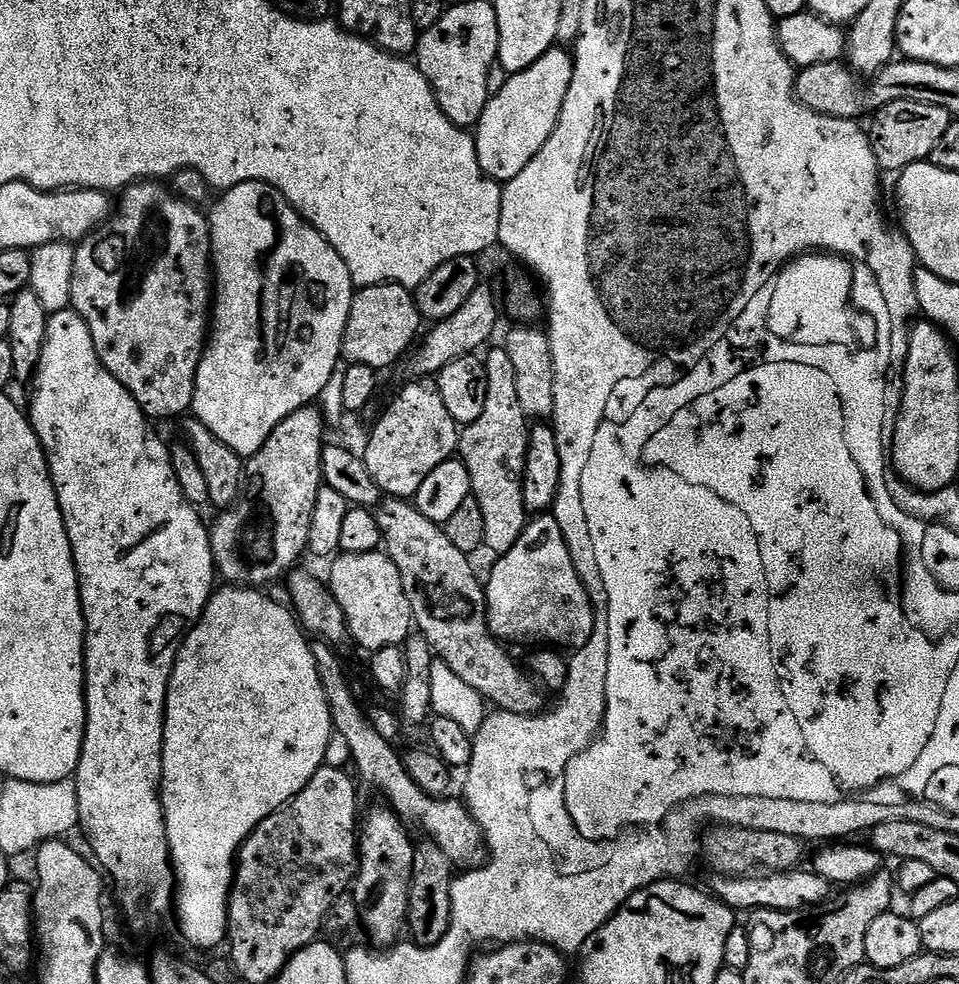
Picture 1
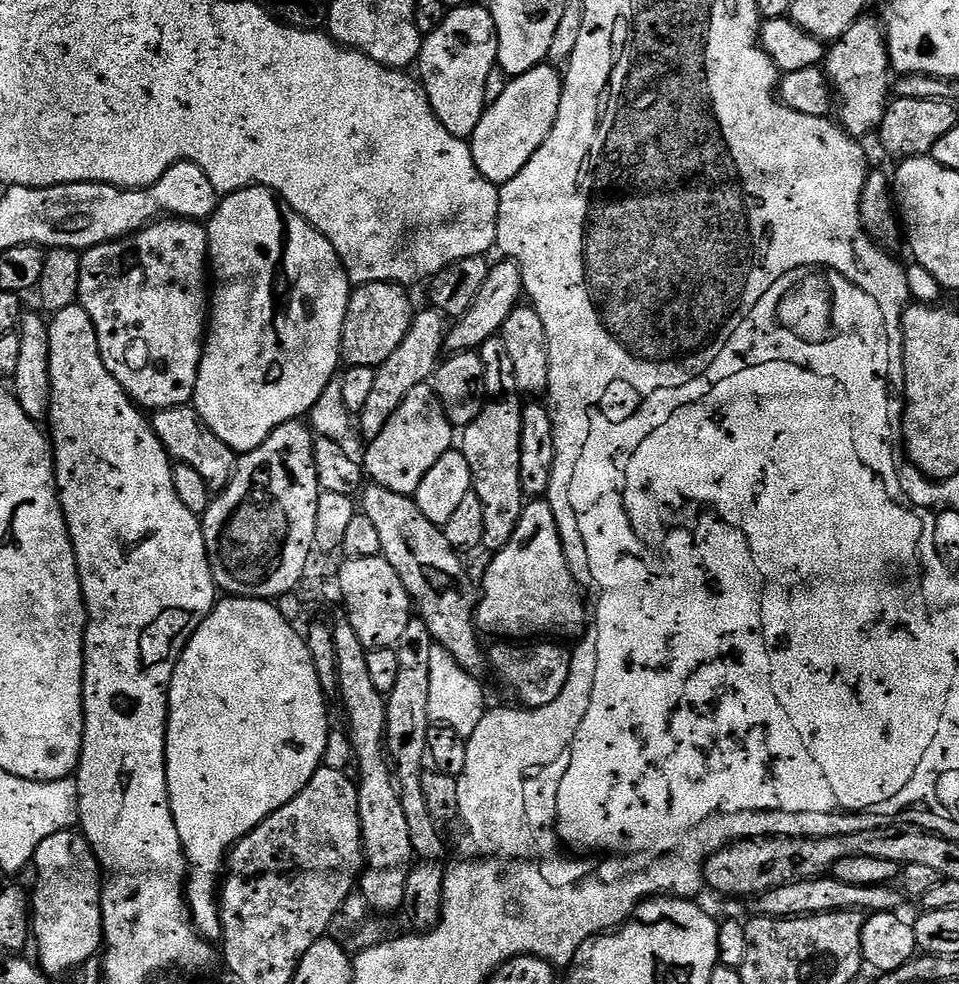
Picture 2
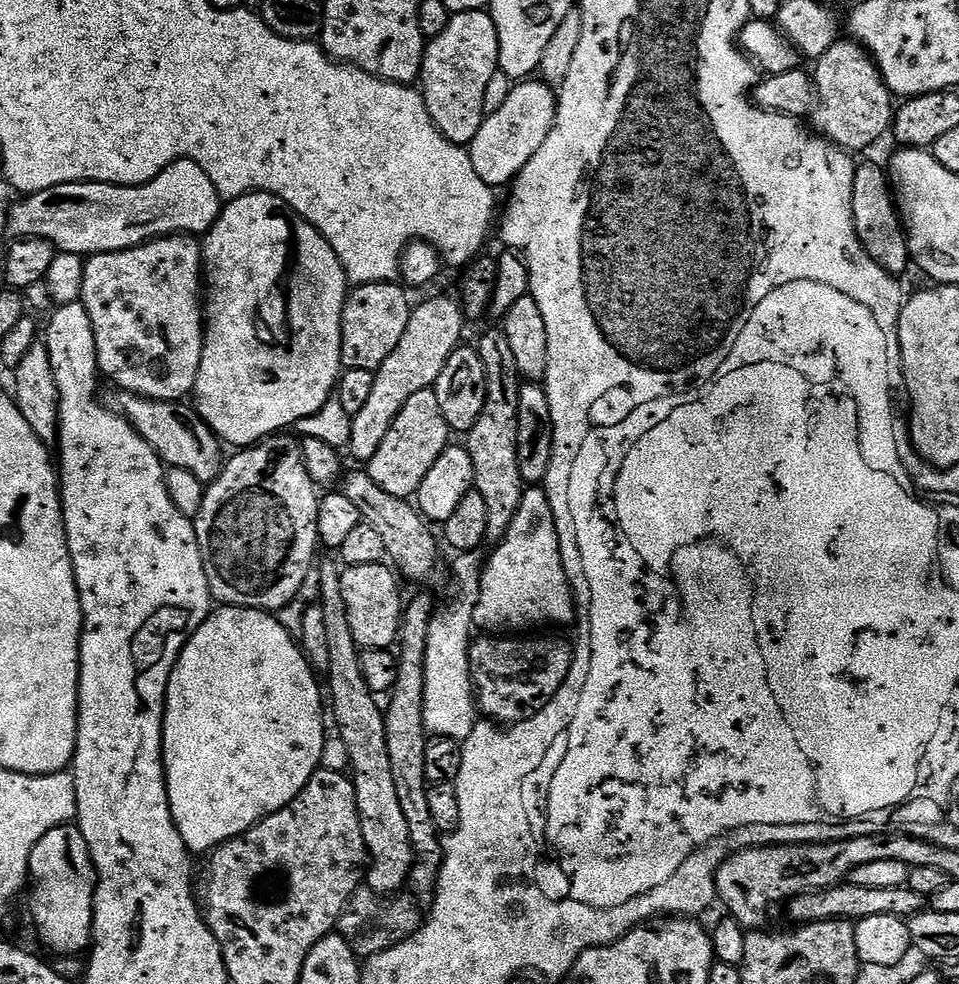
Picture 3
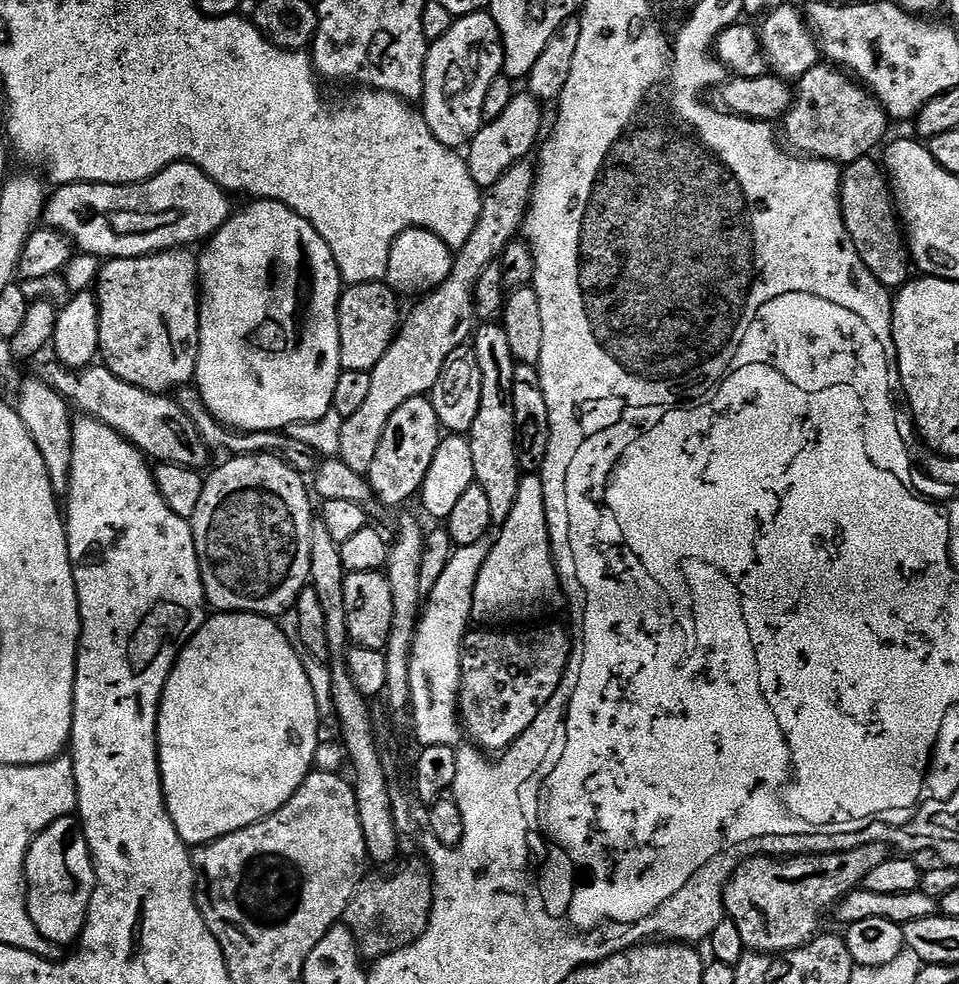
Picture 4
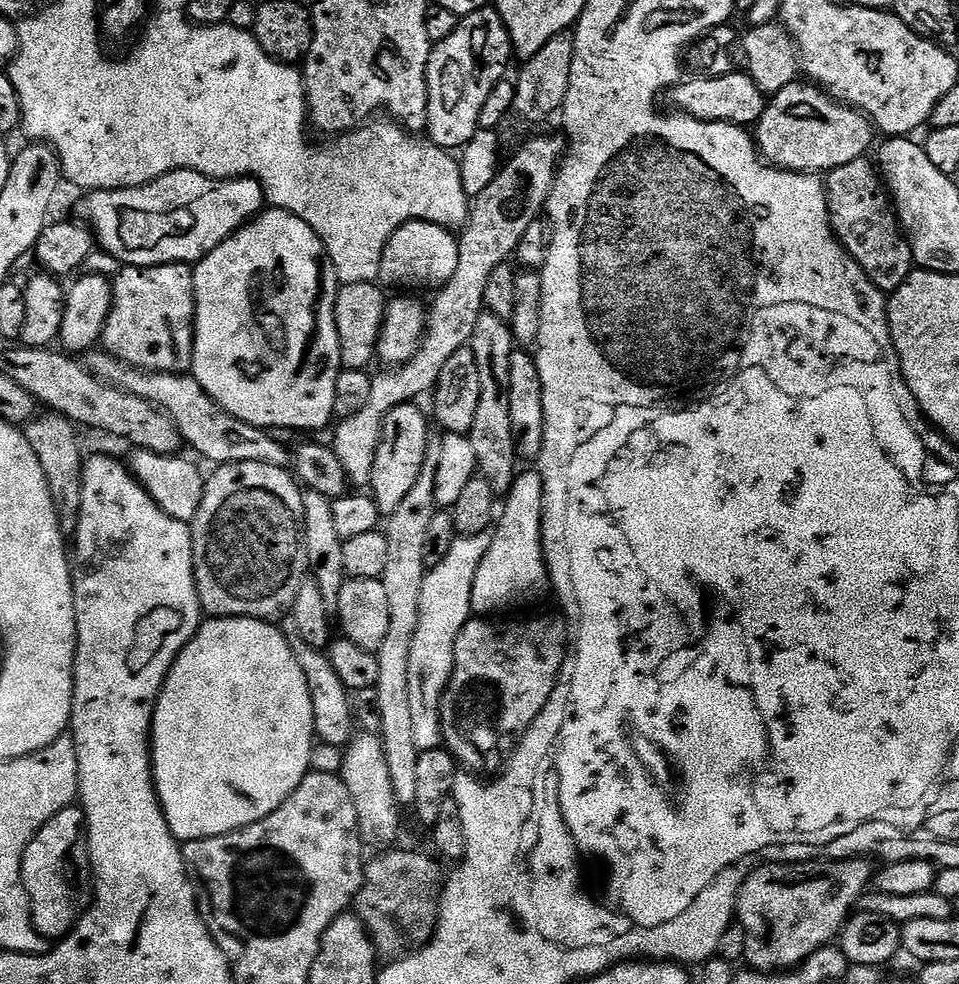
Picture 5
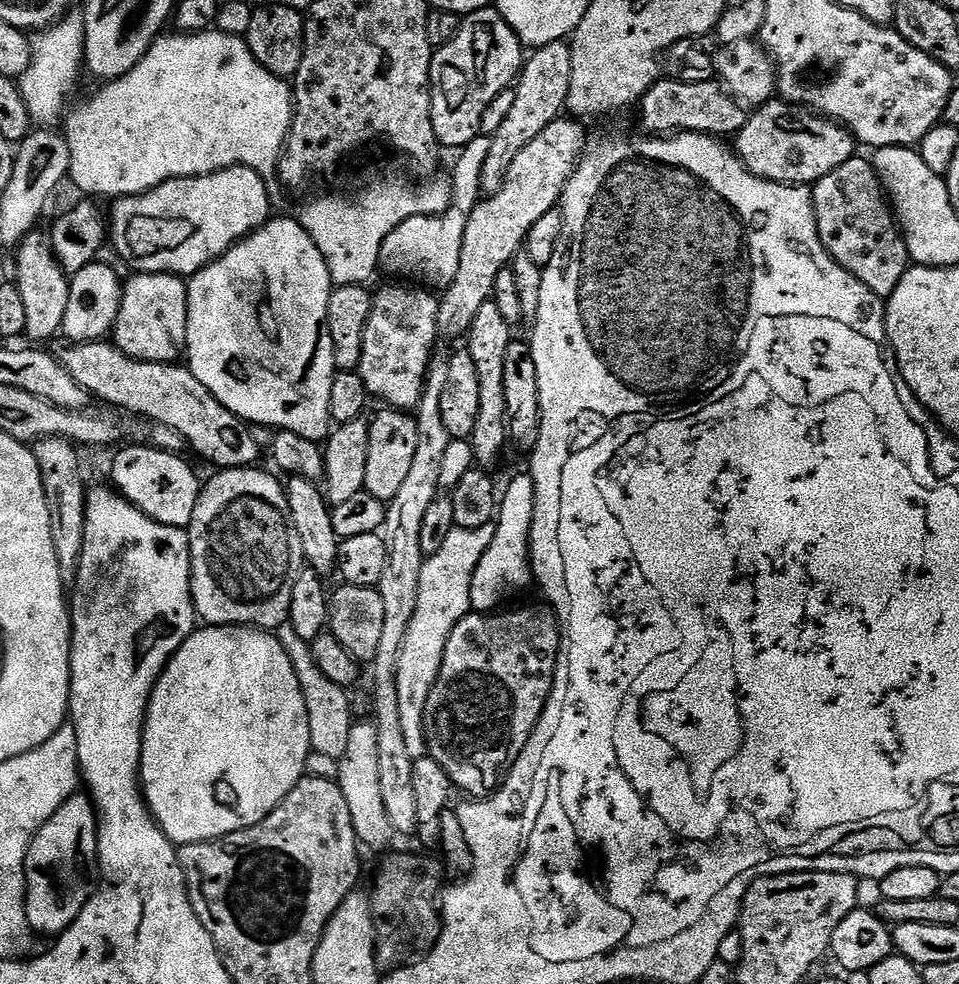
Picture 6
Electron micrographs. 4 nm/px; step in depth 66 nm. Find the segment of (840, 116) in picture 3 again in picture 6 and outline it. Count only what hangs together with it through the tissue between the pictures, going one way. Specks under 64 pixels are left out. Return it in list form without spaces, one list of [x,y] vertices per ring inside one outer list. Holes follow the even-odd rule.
[[[773,98],[759,105],[749,115],[746,126],[734,137],[734,151],[746,167],[758,178],[779,184],[815,186],[830,170],[838,170],[842,162],[852,159],[858,152],[858,141],[843,124],[835,123],[823,114],[805,110],[799,104],[789,104],[783,98]]]

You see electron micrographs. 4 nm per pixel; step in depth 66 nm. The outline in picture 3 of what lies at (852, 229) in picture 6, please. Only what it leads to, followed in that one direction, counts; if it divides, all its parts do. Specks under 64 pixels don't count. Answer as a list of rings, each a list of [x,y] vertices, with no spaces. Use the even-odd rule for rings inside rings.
[[[857,163],[854,174],[854,192],[852,194],[852,213],[854,214],[854,230],[856,237],[862,242],[866,254],[882,266],[882,270],[893,276],[903,277],[903,272],[910,268],[908,254],[908,236],[904,233],[904,225],[900,222],[900,213],[892,194],[892,185],[887,171],[876,164]]]

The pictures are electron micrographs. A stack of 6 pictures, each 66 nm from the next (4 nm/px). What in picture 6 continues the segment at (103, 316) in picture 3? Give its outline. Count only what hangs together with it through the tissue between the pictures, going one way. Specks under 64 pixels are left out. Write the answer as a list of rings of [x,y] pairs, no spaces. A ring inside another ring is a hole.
[[[136,272],[129,280],[127,277],[122,284],[120,310],[110,340],[135,360],[155,364],[177,363],[188,351],[188,286],[185,277],[175,276],[173,272]]]

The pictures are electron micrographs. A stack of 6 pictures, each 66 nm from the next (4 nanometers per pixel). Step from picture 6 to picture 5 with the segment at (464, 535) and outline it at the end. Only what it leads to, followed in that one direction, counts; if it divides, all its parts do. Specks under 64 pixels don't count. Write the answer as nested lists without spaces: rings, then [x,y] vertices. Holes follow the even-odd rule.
[[[492,529],[481,534],[458,536],[450,550],[424,577],[419,598],[418,627],[410,650],[410,714],[413,715],[414,744],[421,752],[441,747],[440,702],[453,674],[454,643],[462,626],[472,616],[474,574],[493,542]]]

